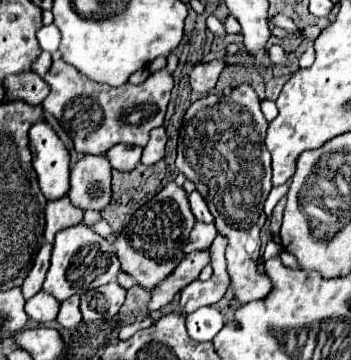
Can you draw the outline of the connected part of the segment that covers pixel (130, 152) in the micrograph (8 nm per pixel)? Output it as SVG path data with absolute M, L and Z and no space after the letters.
M114 145L106 157L110 159L110 165L118 171L132 171L136 163L142 157L142 147L132 147L132 145Z

